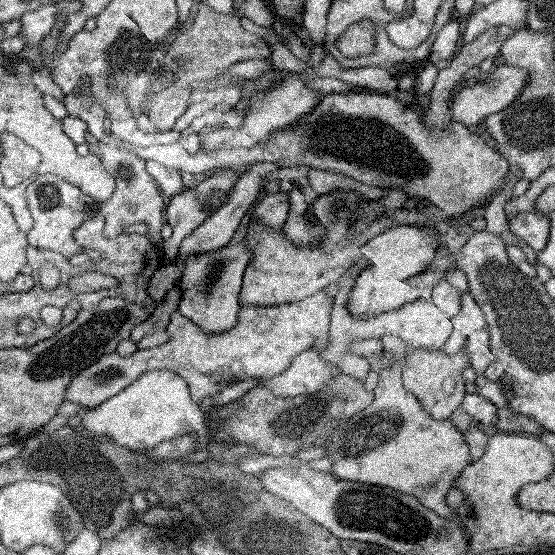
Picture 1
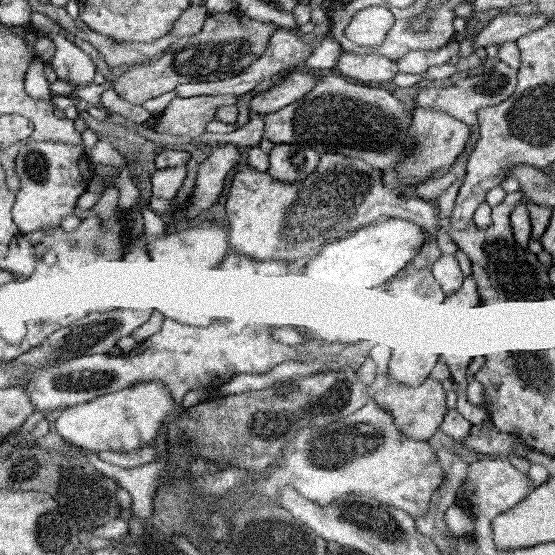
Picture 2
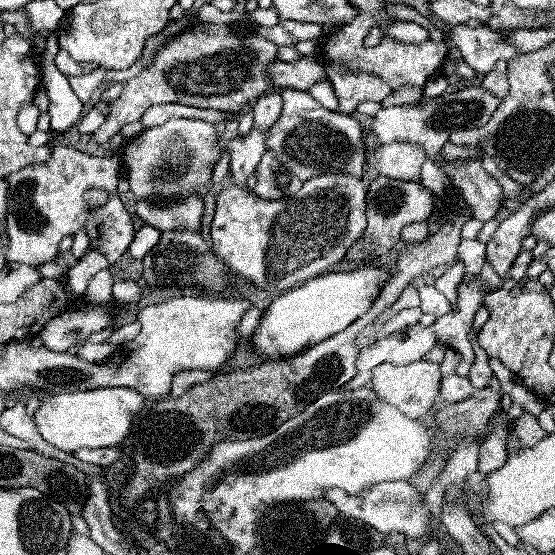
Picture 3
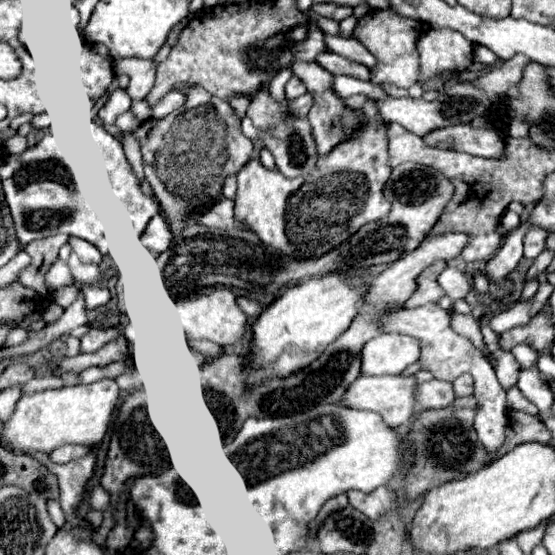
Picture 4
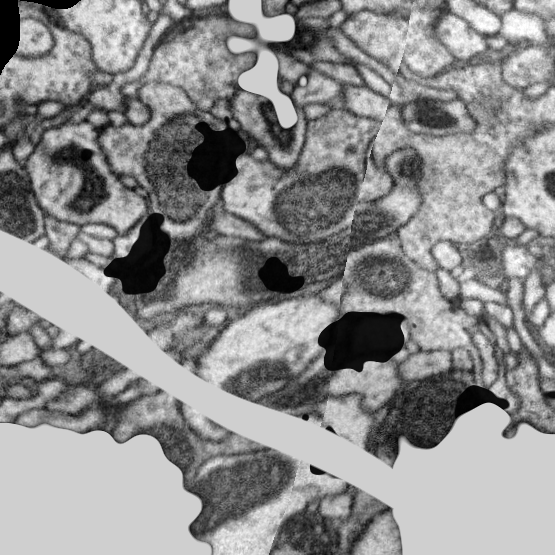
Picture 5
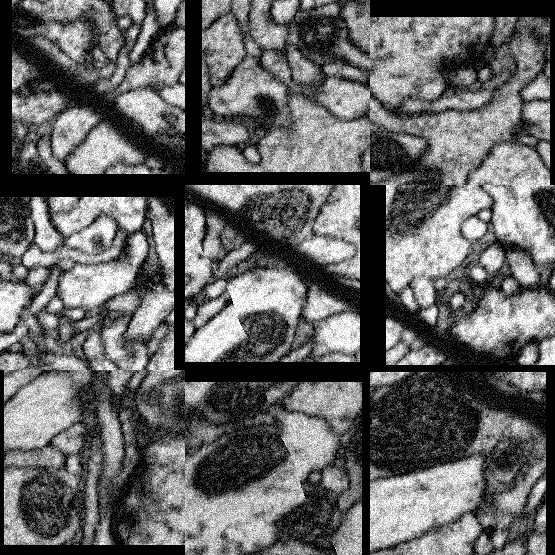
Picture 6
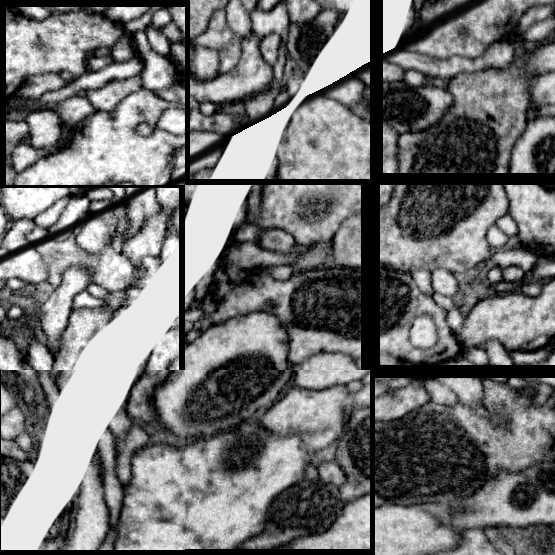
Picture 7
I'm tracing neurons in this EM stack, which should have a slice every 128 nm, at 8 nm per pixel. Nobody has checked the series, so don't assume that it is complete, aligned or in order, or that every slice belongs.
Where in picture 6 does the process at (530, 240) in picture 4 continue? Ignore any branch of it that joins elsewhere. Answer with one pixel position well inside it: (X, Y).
(493, 258)

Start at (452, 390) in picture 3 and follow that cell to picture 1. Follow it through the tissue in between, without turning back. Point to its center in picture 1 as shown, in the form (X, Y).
(480, 408)

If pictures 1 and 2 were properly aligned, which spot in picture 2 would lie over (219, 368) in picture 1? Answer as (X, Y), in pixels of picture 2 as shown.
(210, 370)

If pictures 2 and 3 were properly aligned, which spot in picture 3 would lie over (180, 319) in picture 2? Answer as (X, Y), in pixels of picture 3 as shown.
(168, 313)

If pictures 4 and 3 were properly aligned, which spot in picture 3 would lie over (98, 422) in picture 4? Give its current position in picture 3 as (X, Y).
(108, 423)

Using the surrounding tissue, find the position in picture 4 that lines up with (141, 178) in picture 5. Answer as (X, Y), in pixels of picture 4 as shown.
(147, 178)

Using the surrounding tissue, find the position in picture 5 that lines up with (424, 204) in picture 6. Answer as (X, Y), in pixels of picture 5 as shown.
(436, 177)

